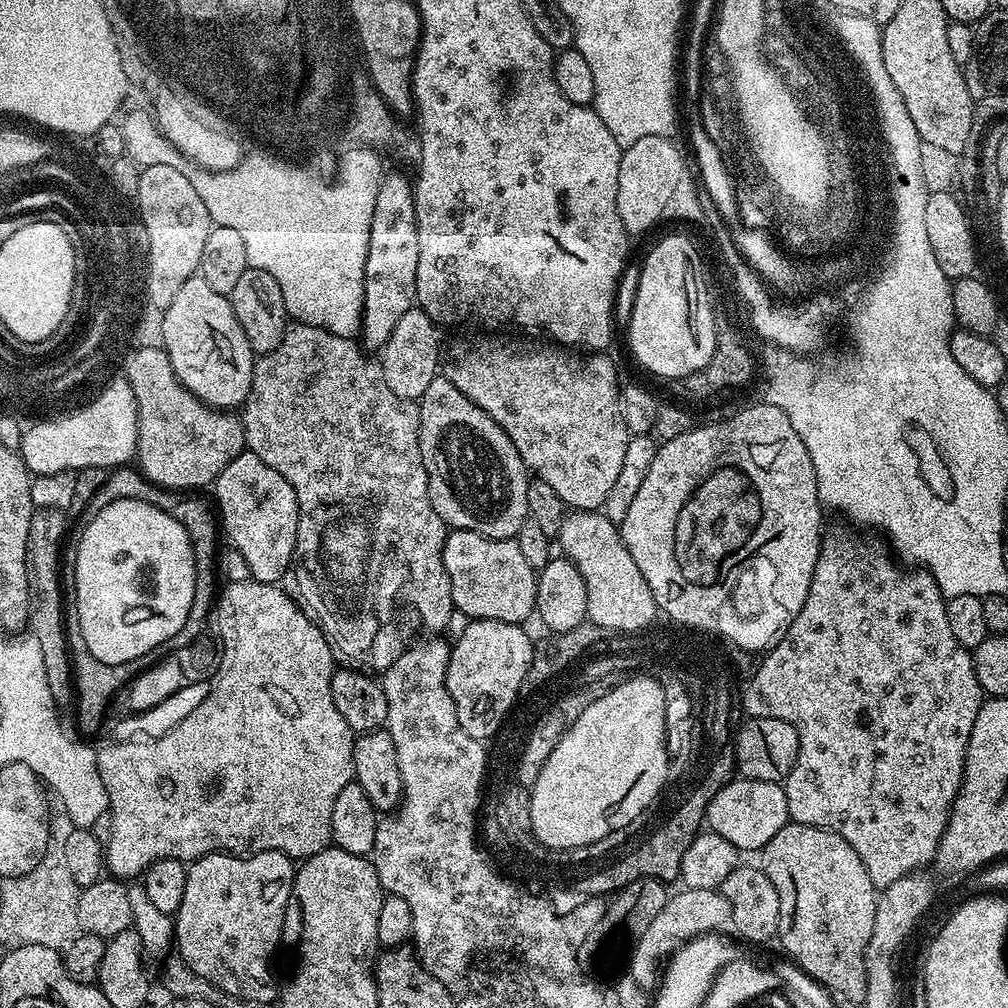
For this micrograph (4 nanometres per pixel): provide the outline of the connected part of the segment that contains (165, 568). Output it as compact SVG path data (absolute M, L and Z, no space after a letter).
M118 500L111 502L104 510L100 510L97 517L83 525L84 533L81 542L77 544L78 556L76 566L77 578L77 608L78 620L81 622L82 638L86 642L86 650L98 658L100 664L131 665L132 660L140 660L147 652L160 648L164 643L175 641L176 635L184 629L186 618L190 614L190 606L194 602L194 586L196 585L195 560L192 553L190 538L186 534L182 523L172 516L171 511L164 511L156 505L146 501Z

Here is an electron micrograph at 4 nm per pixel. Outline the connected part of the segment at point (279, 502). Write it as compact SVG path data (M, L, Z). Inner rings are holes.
M245 450L238 454L238 458L234 458L234 462L226 466L226 470L222 470L220 477L214 481L215 488L214 504L218 509L218 520L222 525L223 535L228 535L227 543L236 548L242 558L246 558L246 566L250 566L252 579L263 584L279 585L292 561L298 534L298 498L290 482L286 482L286 478L282 478L278 470L270 470L270 466L262 462L262 458Z

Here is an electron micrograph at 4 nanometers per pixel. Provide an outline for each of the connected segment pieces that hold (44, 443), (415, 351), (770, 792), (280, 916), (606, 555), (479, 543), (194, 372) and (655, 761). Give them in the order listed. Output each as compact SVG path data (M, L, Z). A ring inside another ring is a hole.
M115 383L87 412L36 428L31 434L23 433L18 451L24 457L24 465L29 473L36 476L57 476L66 471L75 474L80 471L77 464L86 464L86 450L90 442L92 465L113 470L127 465L135 457L137 438L138 418L133 412L132 394L124 383Z
M414 306L402 314L398 326L394 326L394 334L386 342L378 359L382 366L382 374L386 378L386 386L398 394L398 398L419 402L422 394L430 387L430 382L442 368L442 352L440 356L441 329L419 306Z
M732 779L713 796L707 810L706 824L718 833L730 846L739 848L741 853L759 853L770 842L770 838L790 823L788 803L783 783L762 782L761 780Z
M211 852L209 856L191 861L187 870L186 894L182 898L182 906L174 914L174 944L176 948L180 947L179 959L187 962L194 974L202 974L202 978L222 989L228 996L271 1005L278 996L278 980L272 977L272 951L284 928L288 900L290 904L294 896L296 868L293 857L284 852Z
M572 510L565 515L558 533L558 548L582 574L586 586L586 616L608 634L640 634L651 629L658 619L658 609L650 586L630 558L630 550L620 537L620 529L599 511Z
M458 528L448 533L442 562L450 578L455 611L464 612L474 620L497 620L518 625L523 625L524 619L535 613L538 572L527 564L515 539L495 540Z
M198 274L190 277L189 282L190 288L178 290L174 302L170 302L170 311L164 323L167 337L164 352L170 358L170 366L181 386L195 394L203 404L221 410L239 409L247 401L252 385L252 347L246 334L242 334L242 326L238 326L238 318L234 318L231 299L218 294L218 290L213 290Z
M636 676L608 689L605 696L597 695L593 704L583 705L582 718L566 730L562 742L554 746L554 754L546 758L538 782L534 782L529 798L532 833L548 850L585 847L587 840L596 840L596 836L620 828L624 820L632 820L632 816L652 800L652 792L656 792L660 780L664 780L664 744L660 744L660 726L665 725L670 710L664 701L663 686L648 676Z

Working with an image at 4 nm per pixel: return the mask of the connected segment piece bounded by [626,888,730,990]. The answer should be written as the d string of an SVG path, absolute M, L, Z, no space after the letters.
M684 888L682 892L668 897L666 906L662 906L660 913L650 921L650 926L646 926L645 932L632 945L627 957L627 971L636 977L638 984L644 989L655 989L662 976L662 962L667 961L687 940L693 940L695 936L705 936L707 932L719 933L723 929L720 927L723 924L725 927L729 921L730 902L726 902L720 891L714 888Z

